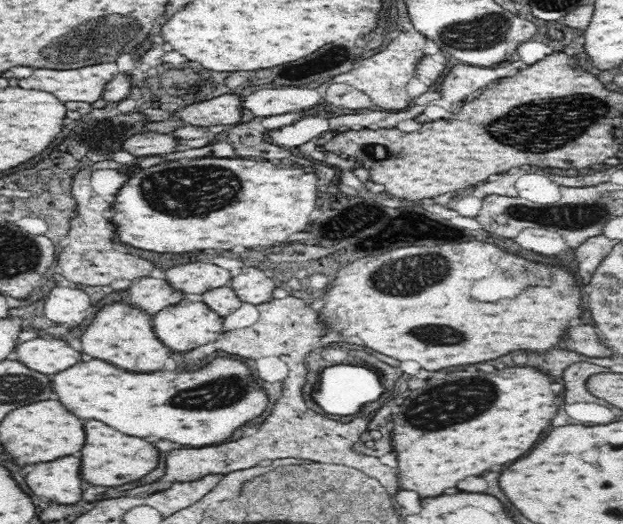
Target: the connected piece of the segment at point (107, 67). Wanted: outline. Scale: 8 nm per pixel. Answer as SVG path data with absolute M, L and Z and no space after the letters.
M115 62L101 63L75 69L36 68L28 78L22 78L18 86L22 88L48 90L58 100L65 102L96 102L108 82L119 77Z

